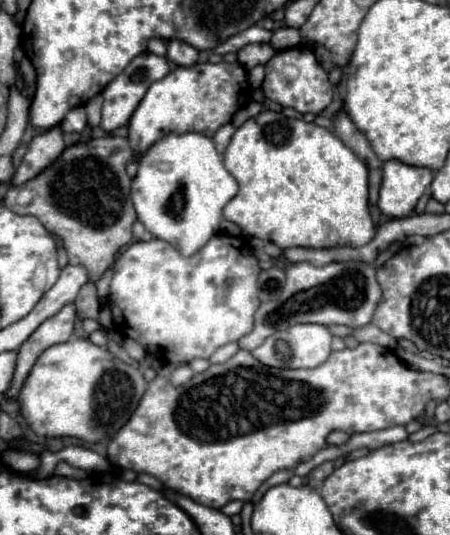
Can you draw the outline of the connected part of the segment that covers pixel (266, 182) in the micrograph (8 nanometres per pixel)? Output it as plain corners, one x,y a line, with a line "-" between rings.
262,110
234,132
224,150
224,166
240,186
238,194
224,206
224,218
238,224
248,236
270,240
282,250
290,246
364,246
374,236
374,224
368,212
368,168
326,128
288,118
280,112

